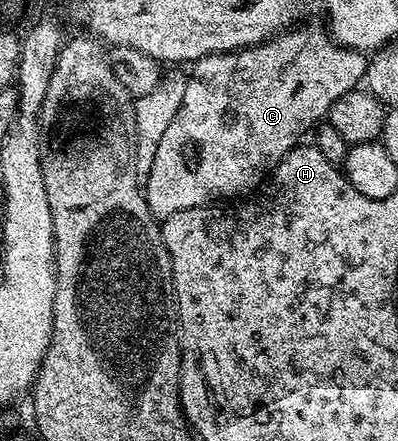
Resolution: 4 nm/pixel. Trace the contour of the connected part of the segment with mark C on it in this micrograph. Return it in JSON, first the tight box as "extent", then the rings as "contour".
{"extent":[145,29,369,219],"contour":[[[319,29],[295,32],[280,31],[265,45],[279,53],[280,63],[299,73],[299,77],[255,77],[256,50],[251,47],[236,49],[233,53],[214,53],[194,62],[192,69],[195,70],[187,77],[185,99],[177,115],[173,115],[173,123],[165,127],[157,155],[153,155],[153,167],[145,173],[147,206],[156,219],[166,219],[177,211],[198,205],[239,199],[250,189],[258,190],[281,158],[330,114],[333,103],[351,89],[360,88],[367,76],[369,57],[366,52],[336,43],[324,30],[324,34]]]}

